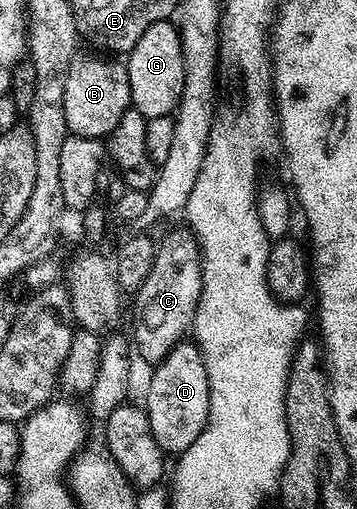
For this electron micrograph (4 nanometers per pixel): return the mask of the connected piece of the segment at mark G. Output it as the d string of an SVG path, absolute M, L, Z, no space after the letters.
M161 20L148 26L148 30L140 34L140 42L136 42L134 49L128 53L124 65L128 82L131 83L130 103L140 115L151 120L171 115L177 109L184 86L184 58L182 37L170 20Z

